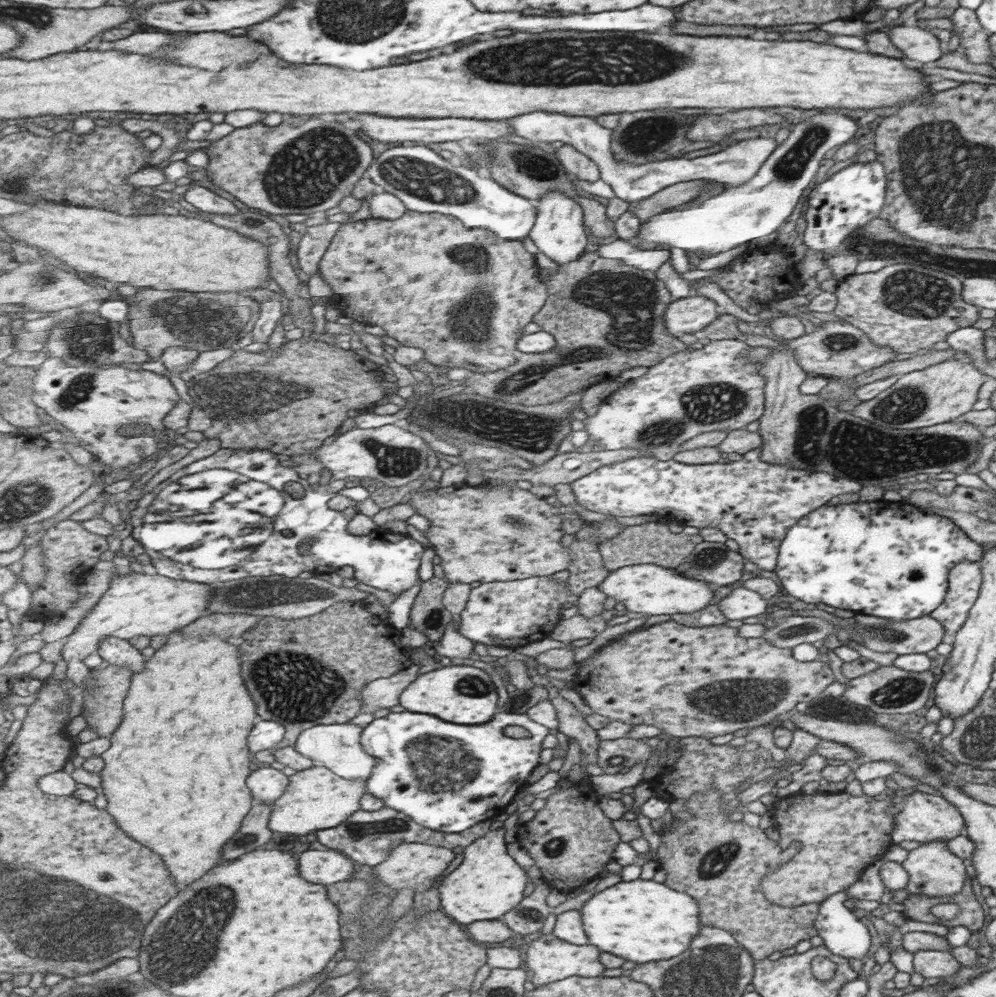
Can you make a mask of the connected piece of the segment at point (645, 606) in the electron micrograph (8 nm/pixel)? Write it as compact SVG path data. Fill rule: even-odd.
M656 564L627 565L609 571L606 577L597 584L597 588L603 591L607 598L612 598L612 602L616 603L614 607L625 608L631 612L639 612L642 615L647 614L647 616L653 616L653 614L691 614L705 608L713 600L713 590L711 590L708 582L684 577L673 569L663 568L661 565Z

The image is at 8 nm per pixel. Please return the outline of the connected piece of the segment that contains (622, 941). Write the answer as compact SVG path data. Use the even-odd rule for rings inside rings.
M653 880L620 881L609 888L597 892L589 898L578 912L581 916L582 928L588 944L601 948L601 952L615 954L623 960L631 960L637 964L652 963L651 960L673 959L673 956L681 954L689 942L699 932L697 922L697 904L687 893L681 894L681 890L671 890L667 885L653 882Z

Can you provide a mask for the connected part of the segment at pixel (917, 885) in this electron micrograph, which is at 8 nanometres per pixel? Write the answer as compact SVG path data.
M943 839L922 842L920 846L907 853L901 866L907 871L908 881L905 890L911 896L923 895L927 898L937 898L937 896L957 895L965 880L963 860L947 848L947 843Z

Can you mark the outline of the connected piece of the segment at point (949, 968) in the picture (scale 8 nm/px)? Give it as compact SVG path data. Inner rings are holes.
M921 950L913 953L913 970L924 978L953 976L960 966L947 951Z

